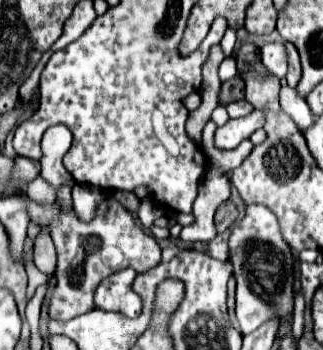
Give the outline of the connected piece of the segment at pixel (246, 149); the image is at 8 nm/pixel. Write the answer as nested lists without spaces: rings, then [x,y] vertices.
[[[209,120],[209,122],[205,124],[205,128],[203,128],[203,142],[201,142],[201,146],[205,148],[207,158],[209,158],[215,166],[219,166],[221,170],[225,170],[225,172],[231,174],[231,172],[233,172],[235,168],[239,168],[241,162],[249,156],[254,145],[250,139],[247,139],[244,140],[238,148],[235,148],[235,150],[221,152],[221,150],[215,146],[215,142],[213,142],[215,130],[217,130],[217,124],[215,124],[213,120]]]

